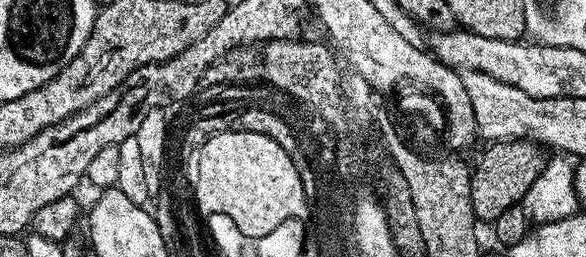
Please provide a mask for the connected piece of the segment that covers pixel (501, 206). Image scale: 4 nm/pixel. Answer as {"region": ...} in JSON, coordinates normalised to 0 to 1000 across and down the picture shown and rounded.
{"region":[[[908,545],[840,549],[831,576],[804,654],[805,794],[811,852],[817,864],[843,864],[862,833],[862,817],[881,805],[896,770],[896,739],[916,708],[916,677],[923,677],[935,630],[932,595],[916,584]]]}

